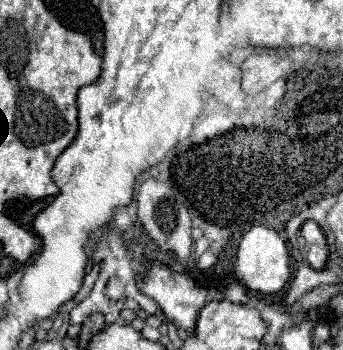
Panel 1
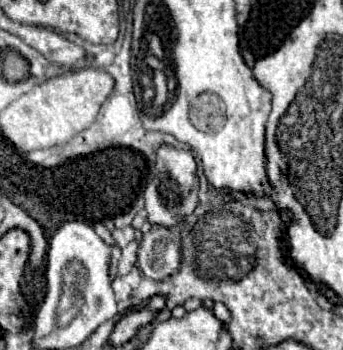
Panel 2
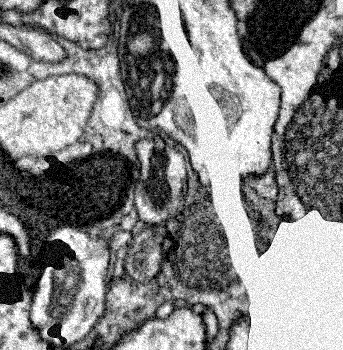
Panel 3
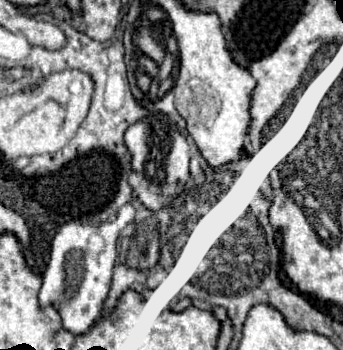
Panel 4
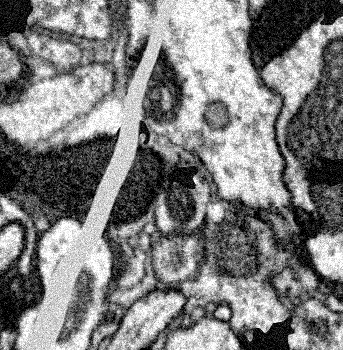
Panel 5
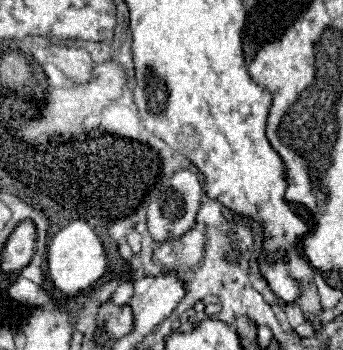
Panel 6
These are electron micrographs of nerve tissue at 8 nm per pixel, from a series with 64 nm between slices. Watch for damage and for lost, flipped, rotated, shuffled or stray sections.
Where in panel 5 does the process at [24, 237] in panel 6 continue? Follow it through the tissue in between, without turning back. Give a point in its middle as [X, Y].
[8, 244]

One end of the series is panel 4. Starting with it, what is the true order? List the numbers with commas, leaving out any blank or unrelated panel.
4, 3, 2, 5, 6, 1

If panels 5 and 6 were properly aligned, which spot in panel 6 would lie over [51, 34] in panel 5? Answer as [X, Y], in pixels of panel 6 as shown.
[60, 38]

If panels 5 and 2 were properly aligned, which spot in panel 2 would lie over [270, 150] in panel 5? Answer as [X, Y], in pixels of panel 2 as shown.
[260, 146]

